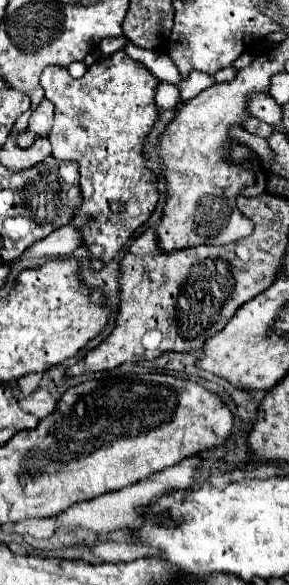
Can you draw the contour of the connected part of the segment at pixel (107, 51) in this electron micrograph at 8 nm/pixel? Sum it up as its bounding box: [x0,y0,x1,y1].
[100,36,128,56]

